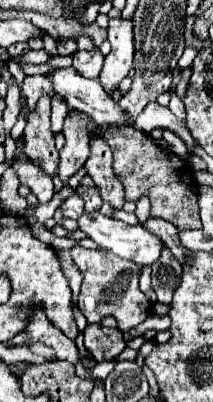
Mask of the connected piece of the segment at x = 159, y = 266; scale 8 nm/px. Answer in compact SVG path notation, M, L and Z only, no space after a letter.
M165 246L163 254L159 256L159 262L155 262L155 266L151 268L153 268L153 290L157 294L157 300L161 304L169 304L173 290L181 282L181 264Z

